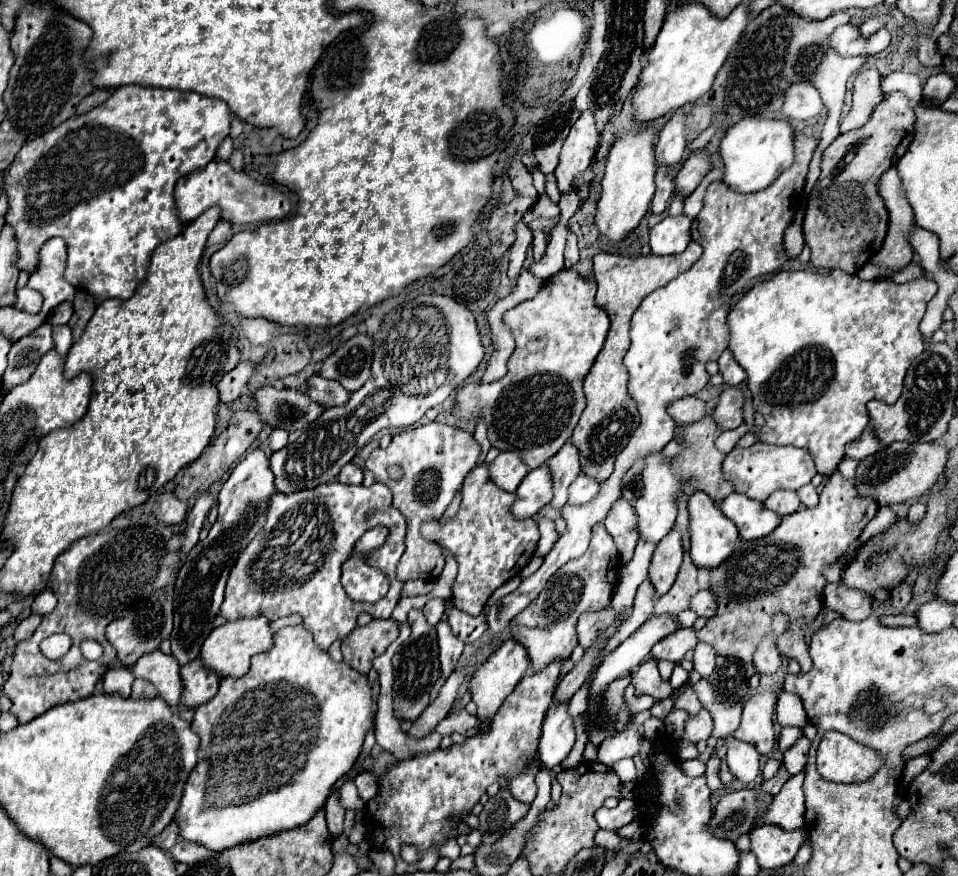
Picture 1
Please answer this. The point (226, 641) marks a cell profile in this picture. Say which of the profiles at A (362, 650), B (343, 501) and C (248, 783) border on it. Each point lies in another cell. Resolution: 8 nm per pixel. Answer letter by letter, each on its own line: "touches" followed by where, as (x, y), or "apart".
A: apart
B: touches (251, 616)
C: touches (250, 661)

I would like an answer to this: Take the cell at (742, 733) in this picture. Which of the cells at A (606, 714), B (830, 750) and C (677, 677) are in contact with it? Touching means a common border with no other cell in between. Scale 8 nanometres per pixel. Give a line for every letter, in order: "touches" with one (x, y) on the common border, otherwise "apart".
A: apart
B: apart
C: apart

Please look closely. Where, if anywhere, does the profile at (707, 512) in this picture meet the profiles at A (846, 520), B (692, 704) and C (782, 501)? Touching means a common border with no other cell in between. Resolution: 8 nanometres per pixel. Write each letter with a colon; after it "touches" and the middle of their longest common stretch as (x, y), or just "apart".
A: touches (727, 557)
B: apart
C: apart

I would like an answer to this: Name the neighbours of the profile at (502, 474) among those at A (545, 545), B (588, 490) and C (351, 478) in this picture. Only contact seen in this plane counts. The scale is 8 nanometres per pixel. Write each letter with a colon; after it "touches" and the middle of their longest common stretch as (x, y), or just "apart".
A: apart
B: apart
C: apart

